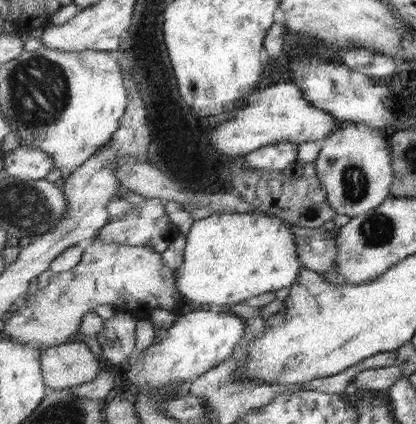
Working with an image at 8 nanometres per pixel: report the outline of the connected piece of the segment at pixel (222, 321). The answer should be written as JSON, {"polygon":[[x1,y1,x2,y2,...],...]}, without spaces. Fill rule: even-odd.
{"polygon":[[199,309,184,316,180,315,160,341,134,356,124,369,127,379,140,389,161,389,175,383,189,383,189,379,193,379,197,373,201,377,201,373,207,373,233,359,235,349,245,336,246,329,245,319,230,310,217,312]]}

